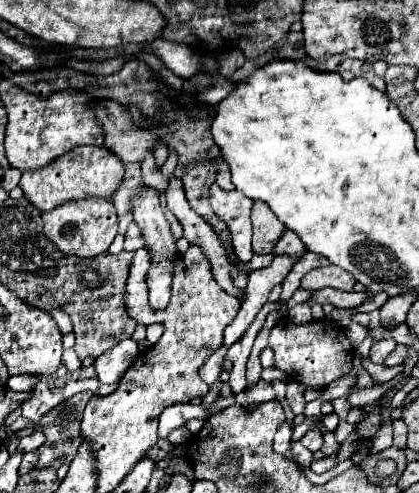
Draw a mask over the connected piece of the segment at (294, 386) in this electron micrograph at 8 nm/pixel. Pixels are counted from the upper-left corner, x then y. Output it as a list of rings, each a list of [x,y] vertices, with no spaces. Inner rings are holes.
[[[293,381],[287,383],[287,403],[289,403],[289,407],[295,415],[301,415],[303,409],[305,409],[303,391],[305,391],[305,387],[299,385],[299,383],[293,383]]]

